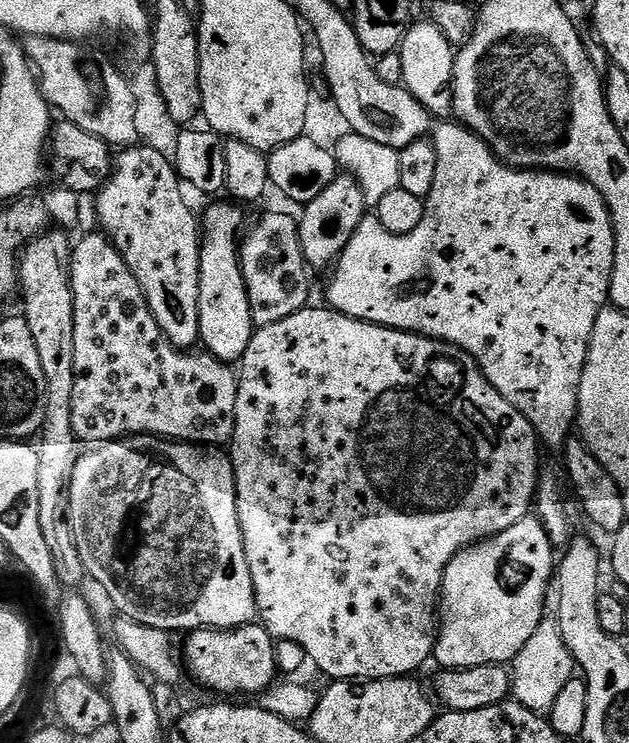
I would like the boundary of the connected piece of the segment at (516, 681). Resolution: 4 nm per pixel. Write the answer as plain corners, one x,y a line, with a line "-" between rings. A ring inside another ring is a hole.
545,618
530,634
530,642
522,646
522,650
511,661
512,673
511,699
517,704
526,706
532,712
551,713
558,694
577,675
576,659
566,650
566,642
562,642
562,630
554,618

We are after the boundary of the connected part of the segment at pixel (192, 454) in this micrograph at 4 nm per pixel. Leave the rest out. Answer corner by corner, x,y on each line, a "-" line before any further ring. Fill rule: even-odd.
126,436
122,440
89,447
76,460
68,483
68,521
74,530
74,542
78,542
78,554
82,554
87,579
93,580
108,595
109,602
117,608
120,616
129,616
134,622
169,634
187,634
198,628
240,628
257,619
256,595
250,578
250,566
246,566
246,550
238,522
236,479
231,459
220,452
223,451
162,440
158,436

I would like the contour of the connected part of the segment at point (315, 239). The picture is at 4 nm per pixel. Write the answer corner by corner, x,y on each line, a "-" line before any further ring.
347,174
337,175
336,179
326,186
326,190
315,193
312,200
304,208
304,213
299,213
300,246
304,255
304,262
309,269
331,269
335,265
340,253
346,250
354,230
364,221
366,205
364,195
353,176

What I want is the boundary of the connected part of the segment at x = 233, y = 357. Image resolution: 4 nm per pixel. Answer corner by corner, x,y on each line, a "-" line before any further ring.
212,202
202,213
198,322
200,344
208,347
208,352
212,355
209,357
213,361
232,366
246,354
246,346
250,346
252,341
254,325
250,314
250,298
240,269
238,237
246,228
245,209
239,203
227,203

